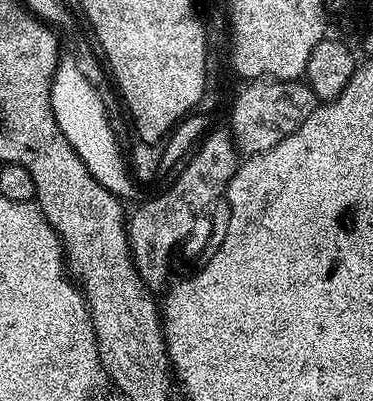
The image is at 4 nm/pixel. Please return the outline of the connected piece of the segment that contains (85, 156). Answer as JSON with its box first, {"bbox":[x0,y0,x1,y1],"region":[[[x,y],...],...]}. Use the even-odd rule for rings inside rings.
{"bbox":[49,50,140,201],"region":[[[73,50],[62,51],[57,61],[56,72],[49,86],[49,101],[52,113],[59,128],[87,166],[88,172],[104,189],[110,190],[118,199],[136,201],[140,187],[131,175],[128,163],[123,158],[114,130],[111,128],[105,104],[89,80],[90,75],[82,71],[77,53]]]}

